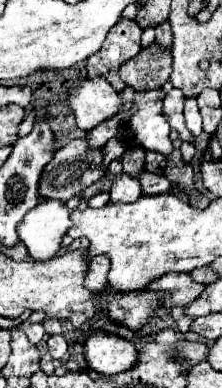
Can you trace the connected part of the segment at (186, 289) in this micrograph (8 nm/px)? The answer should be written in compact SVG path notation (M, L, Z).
M167 272L161 278L153 280L145 290L169 294L169 296L163 298L163 304L167 308L173 308L173 306L187 306L187 304L191 304L203 292L203 288L205 288L203 284L197 284L185 272L181 272L181 274L179 272Z

